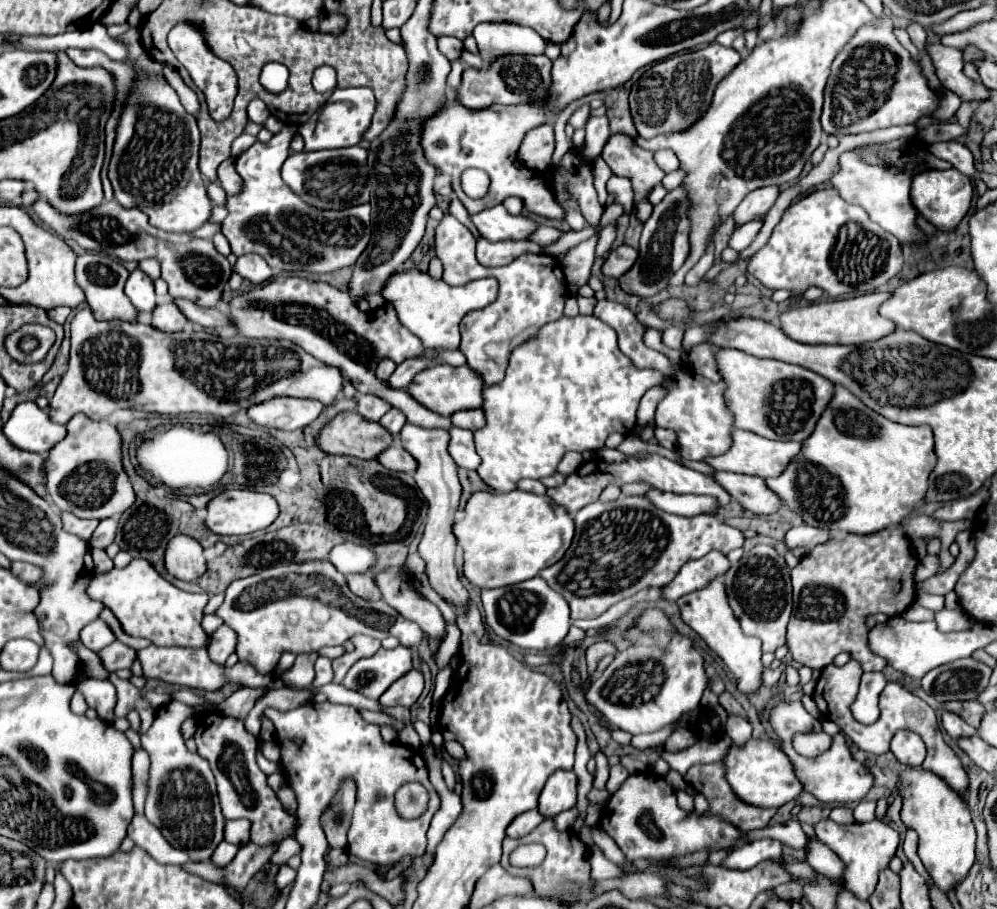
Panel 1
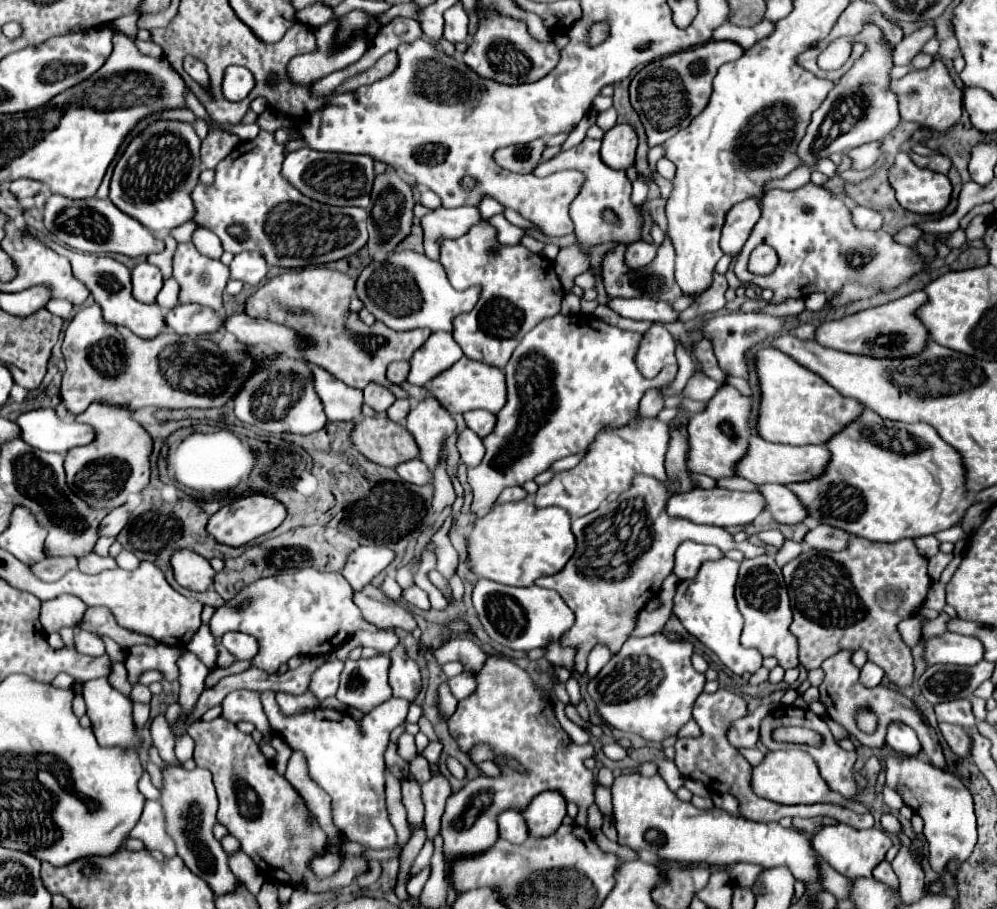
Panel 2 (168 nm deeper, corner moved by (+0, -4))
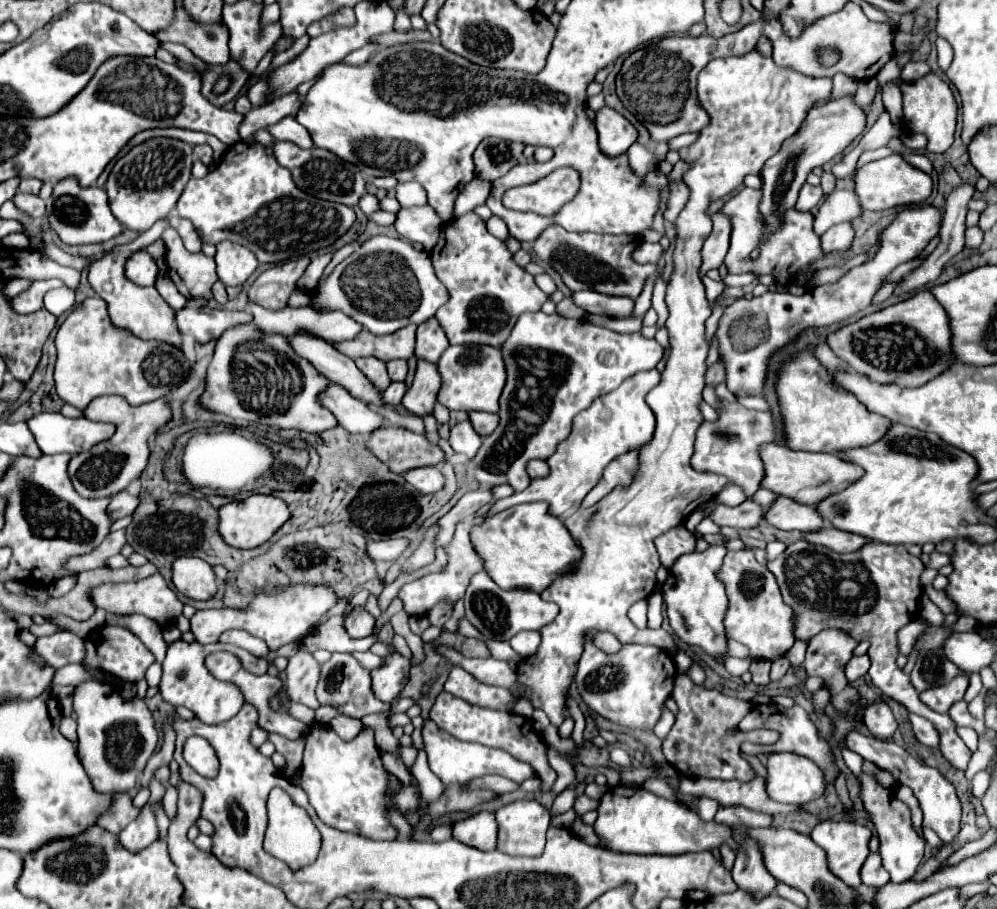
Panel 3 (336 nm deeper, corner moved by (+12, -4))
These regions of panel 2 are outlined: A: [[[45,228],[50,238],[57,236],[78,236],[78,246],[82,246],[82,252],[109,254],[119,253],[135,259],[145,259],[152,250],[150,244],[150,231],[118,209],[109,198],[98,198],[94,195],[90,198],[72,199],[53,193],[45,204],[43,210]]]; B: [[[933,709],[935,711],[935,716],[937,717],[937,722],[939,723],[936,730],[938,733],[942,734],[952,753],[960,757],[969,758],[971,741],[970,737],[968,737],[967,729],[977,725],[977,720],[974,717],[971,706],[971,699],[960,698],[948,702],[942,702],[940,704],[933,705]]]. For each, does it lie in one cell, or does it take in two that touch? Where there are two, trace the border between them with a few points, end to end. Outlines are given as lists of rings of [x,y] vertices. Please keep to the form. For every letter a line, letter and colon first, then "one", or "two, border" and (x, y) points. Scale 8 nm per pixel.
A: one
B: two, border (939, 723), (954, 723), (966, 729)

